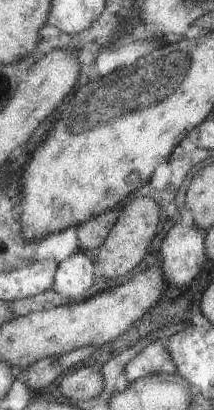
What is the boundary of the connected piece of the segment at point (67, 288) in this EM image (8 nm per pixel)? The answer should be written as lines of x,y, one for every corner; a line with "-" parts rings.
74,252
57,264
50,288
65,297
82,294
93,282
93,262
82,252

